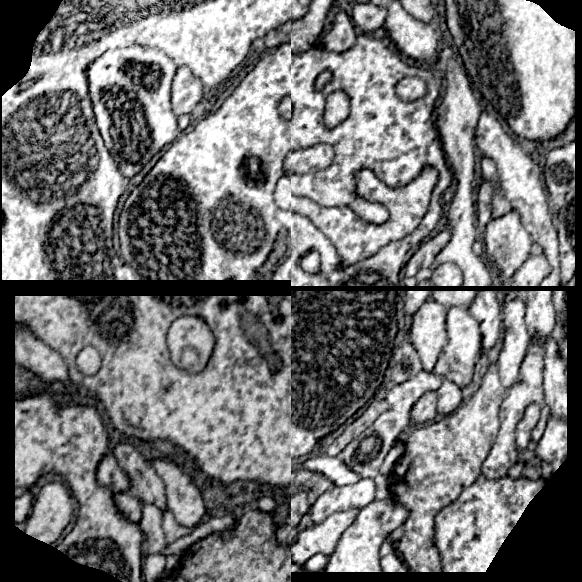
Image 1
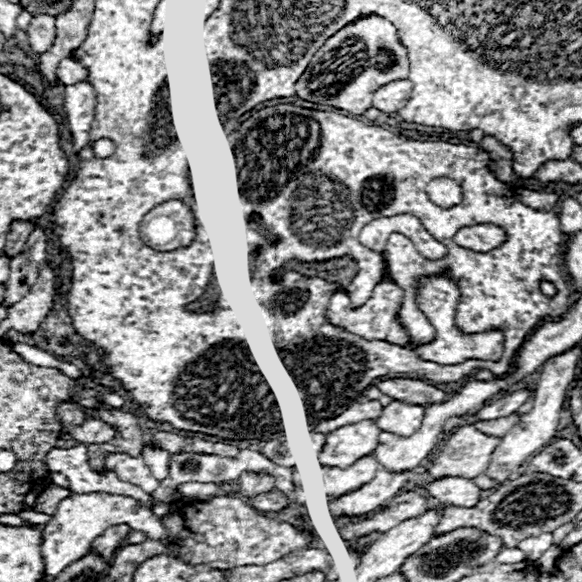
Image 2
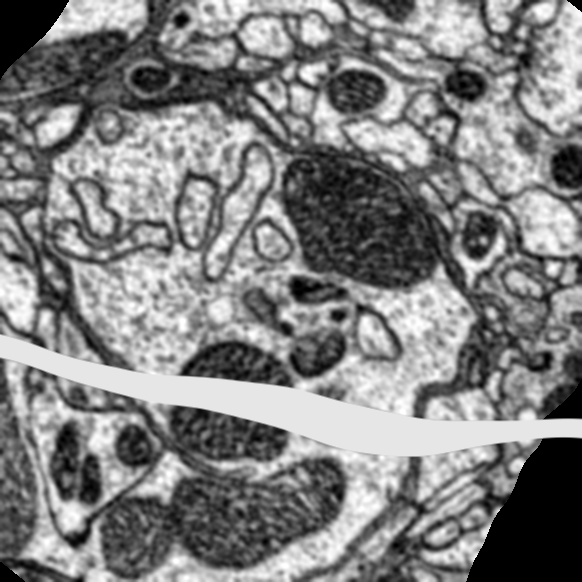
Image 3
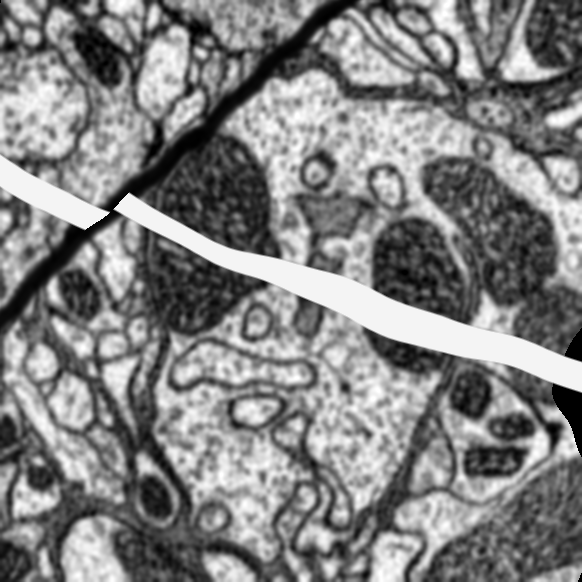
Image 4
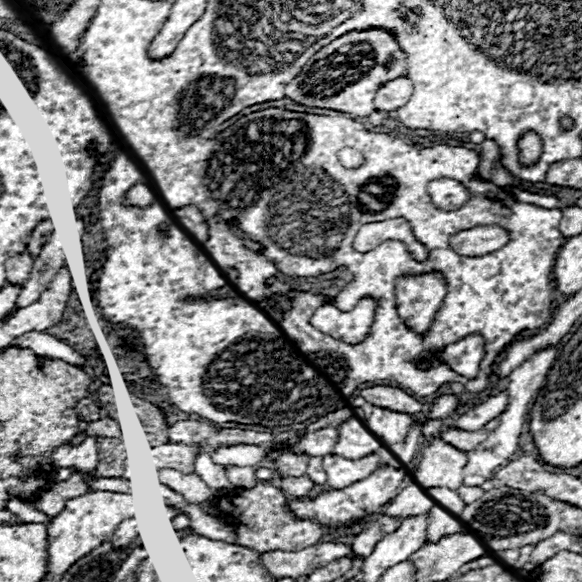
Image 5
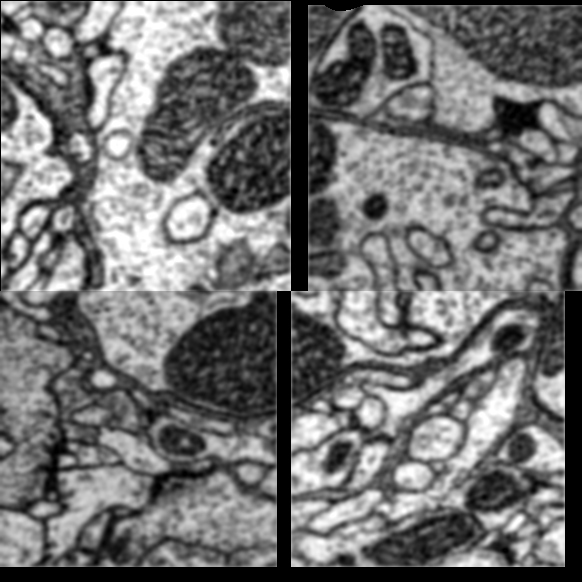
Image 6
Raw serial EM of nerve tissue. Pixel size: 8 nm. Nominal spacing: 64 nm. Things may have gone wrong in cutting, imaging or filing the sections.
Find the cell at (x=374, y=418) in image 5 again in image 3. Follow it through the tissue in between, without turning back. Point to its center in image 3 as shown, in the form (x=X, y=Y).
(x=302, y=96)

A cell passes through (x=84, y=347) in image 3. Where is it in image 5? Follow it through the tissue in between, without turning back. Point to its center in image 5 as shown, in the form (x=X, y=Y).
(x=396, y=93)

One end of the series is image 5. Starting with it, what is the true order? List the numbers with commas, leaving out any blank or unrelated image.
5, 2, 1, 6, 4, 3

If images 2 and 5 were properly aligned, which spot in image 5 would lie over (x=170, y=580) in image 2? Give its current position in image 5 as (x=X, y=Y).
(x=208, y=564)

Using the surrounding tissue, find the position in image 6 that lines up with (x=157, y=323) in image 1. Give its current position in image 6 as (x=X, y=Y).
(x=188, y=181)

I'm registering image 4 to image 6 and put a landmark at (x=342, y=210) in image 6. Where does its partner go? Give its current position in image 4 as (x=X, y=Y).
(x=350, y=357)

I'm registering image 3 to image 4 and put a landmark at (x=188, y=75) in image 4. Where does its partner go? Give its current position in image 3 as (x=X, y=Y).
(x=543, y=248)

